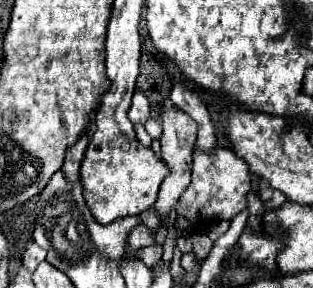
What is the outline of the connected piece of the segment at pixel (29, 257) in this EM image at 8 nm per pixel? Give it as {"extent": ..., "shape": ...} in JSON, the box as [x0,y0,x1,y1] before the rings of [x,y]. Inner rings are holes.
{"extent":[22,242,46,272],"shape":[[[28,242],[28,244],[26,244],[26,250],[24,250],[24,254],[22,254],[22,264],[24,264],[30,272],[34,272],[36,266],[38,266],[44,258],[46,258],[46,250],[44,250],[44,248],[40,248],[36,242]]]}

